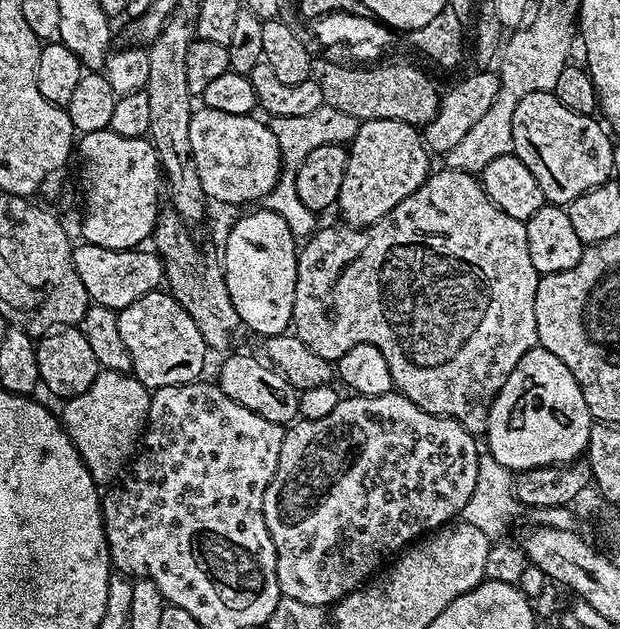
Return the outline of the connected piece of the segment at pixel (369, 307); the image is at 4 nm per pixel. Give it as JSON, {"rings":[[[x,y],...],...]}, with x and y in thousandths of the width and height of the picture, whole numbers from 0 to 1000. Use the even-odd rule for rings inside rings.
{"rings":[[[703,270],[690,277],[689,286],[669,302],[665,310],[653,313],[621,345],[615,345],[594,361],[569,361],[545,358],[547,361],[516,359],[494,382],[495,386],[481,394],[476,420],[479,421],[479,459],[473,472],[473,531],[485,536],[511,568],[524,568],[544,574],[569,555],[569,548],[608,548],[615,555],[621,574],[627,574],[627,593],[635,620],[652,628],[666,644],[685,650],[685,657],[716,660],[734,666],[758,690],[777,693],[785,682],[785,665],[792,655],[792,639],[805,628],[815,612],[821,593],[834,587],[840,568],[847,561],[865,556],[866,536],[866,453],[873,442],[869,431],[860,428],[860,413],[853,409],[853,383],[850,382],[850,358],[842,348],[821,345],[782,307],[777,289],[758,272]]]}

